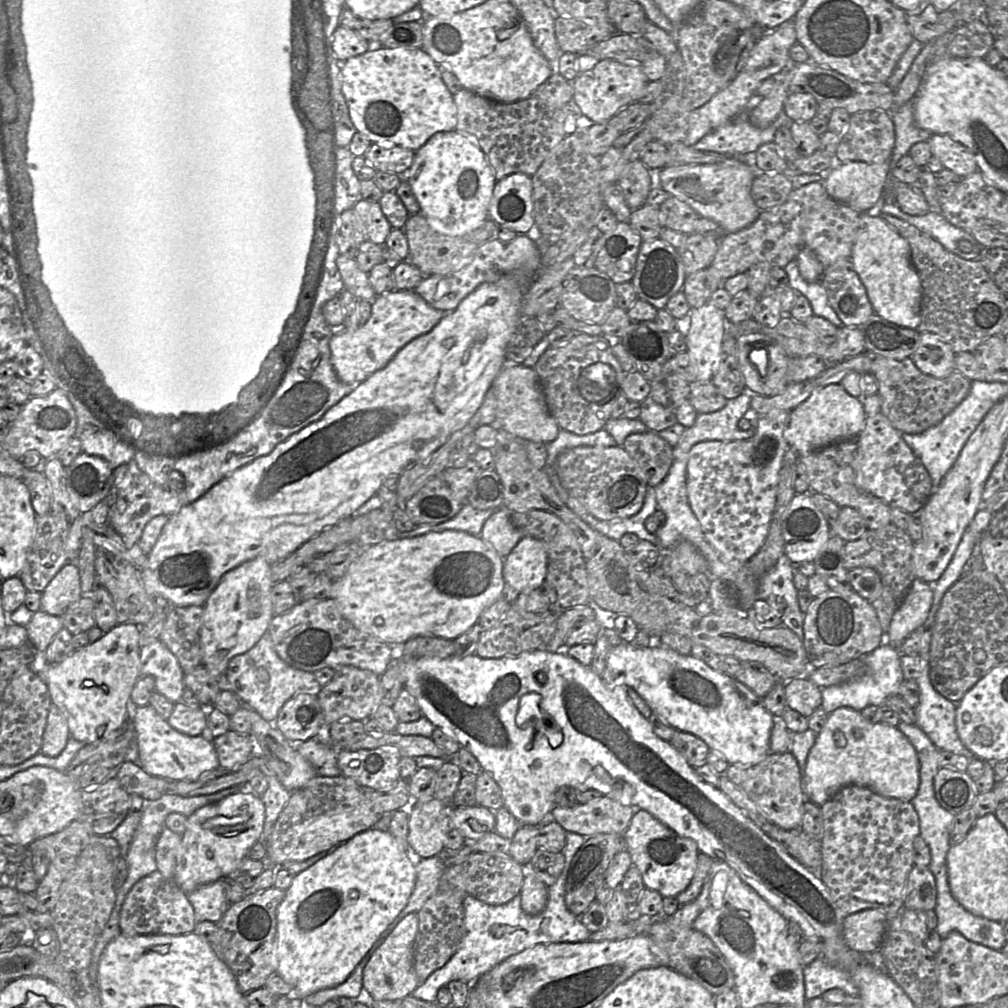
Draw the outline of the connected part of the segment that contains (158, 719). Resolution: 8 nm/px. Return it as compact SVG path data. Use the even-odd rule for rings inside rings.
M150 705L138 706L134 717L139 762L150 775L171 781L194 781L220 767L212 738L208 735L187 736L172 728Z

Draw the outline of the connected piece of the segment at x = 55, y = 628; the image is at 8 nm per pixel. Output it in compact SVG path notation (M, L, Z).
M42 610L34 612L30 622L26 626L28 643L37 654L43 654L56 633L63 629L61 616L53 616Z

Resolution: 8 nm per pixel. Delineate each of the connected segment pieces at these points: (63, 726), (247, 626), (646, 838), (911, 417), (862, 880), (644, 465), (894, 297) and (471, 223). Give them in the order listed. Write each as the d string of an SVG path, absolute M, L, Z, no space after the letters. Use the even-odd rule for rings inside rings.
M51 703L41 752L49 757L58 756L70 737L67 721L59 708Z
M256 557L226 572L217 586L207 598L200 629L202 664L223 688L226 686L226 671L229 661L251 649L260 638L268 631L273 619L273 604L271 589L274 582L271 577L272 565L262 557Z
M644 809L634 813L623 837L625 849L629 852L633 865L640 871L647 889L657 891L662 897L676 897L689 886L695 874L697 857L700 853L694 840L679 835Z
M876 355L872 360L871 373L879 382L880 412L894 428L908 434L920 434L938 425L966 398L972 382L957 371L941 379L926 375L910 357L895 360Z
M848 785L820 806L820 811L823 820L820 878L830 890L841 916L870 908L881 910L888 918L900 914L914 864L914 839L920 835L919 818L911 802L883 797L866 787Z
M650 430L630 434L622 447L644 471L647 485L654 488L666 478L674 461L674 447Z
M864 212L860 215L858 236L853 245L850 260L865 286L874 312L889 322L917 330L921 322L922 285L918 272L911 261L911 248L908 241L876 212Z
M458 130L435 133L415 151L413 162L406 172L397 174L400 181L407 181L415 195L421 213L429 225L438 233L448 236L462 236L481 226L488 216L488 206L492 198L496 178L486 155L474 138Z

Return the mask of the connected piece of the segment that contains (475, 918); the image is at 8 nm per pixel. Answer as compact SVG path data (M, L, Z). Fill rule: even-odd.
M566 832L566 844L561 851L564 855L564 868L556 882L548 887L548 900L544 910L537 915L528 915L521 908L521 896L501 905L490 905L466 896L463 900L466 934L456 953L441 968L433 972L424 982L420 982L412 995L427 1002L437 1002L438 990L454 980L472 984L481 975L491 970L505 959L538 944L574 943L588 941L591 932L581 923L579 917L571 913L565 904L565 888L571 861L586 838L581 834ZM493 925L506 925L506 933L496 938L491 933Z

